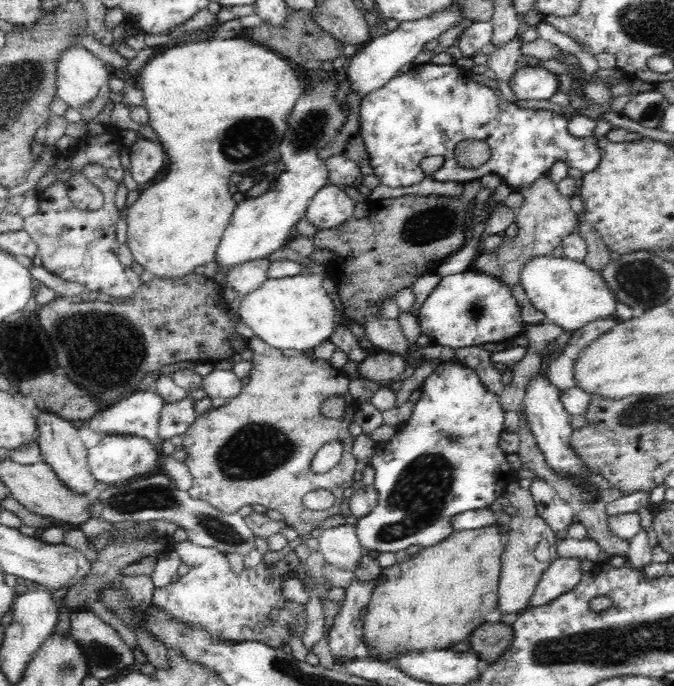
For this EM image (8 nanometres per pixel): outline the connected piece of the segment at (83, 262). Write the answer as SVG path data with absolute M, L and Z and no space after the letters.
M86 164L82 172L104 195L100 212L86 213L77 209L66 194L66 181L56 179L36 196L38 210L23 219L23 229L38 247L36 256L42 260L42 268L60 276L62 280L76 282L90 291L109 294L112 300L122 301L133 295L144 281L139 272L120 263L116 241L118 208L114 203L118 181L107 175L101 164Z

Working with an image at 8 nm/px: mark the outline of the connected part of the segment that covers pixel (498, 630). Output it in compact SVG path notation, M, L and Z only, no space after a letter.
M485 622L469 636L470 649L479 656L483 665L492 664L500 658L513 639L513 625L503 622Z

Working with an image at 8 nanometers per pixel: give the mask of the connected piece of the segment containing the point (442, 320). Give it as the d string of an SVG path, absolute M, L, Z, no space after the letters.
M473 269L443 276L419 309L422 335L428 336L431 343L451 349L500 343L500 341L517 338L518 335L522 335L526 325L522 318L521 307L512 297L510 289L509 285L506 285L500 277L490 276L489 273L478 272Z

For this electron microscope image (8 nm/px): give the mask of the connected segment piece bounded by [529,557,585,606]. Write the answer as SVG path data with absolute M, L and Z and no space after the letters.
M556 558L550 563L535 586L535 592L529 601L529 606L549 604L562 594L571 592L581 582L584 574L585 572L580 567L579 558Z

